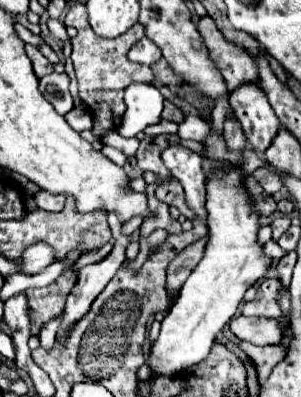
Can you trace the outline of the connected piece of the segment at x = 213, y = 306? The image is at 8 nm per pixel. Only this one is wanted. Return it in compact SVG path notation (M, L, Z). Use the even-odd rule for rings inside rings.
M200 115L210 123L210 133L202 141L206 157L216 163L212 179L206 181L206 213L208 213L208 243L202 261L184 283L180 297L162 321L158 341L150 351L150 367L160 375L176 375L182 369L202 361L224 325L234 317L248 287L260 283L270 265L268 257L258 243L260 213L254 209L254 199L244 187L244 157L240 151L230 151L222 135L216 133L210 115Z

